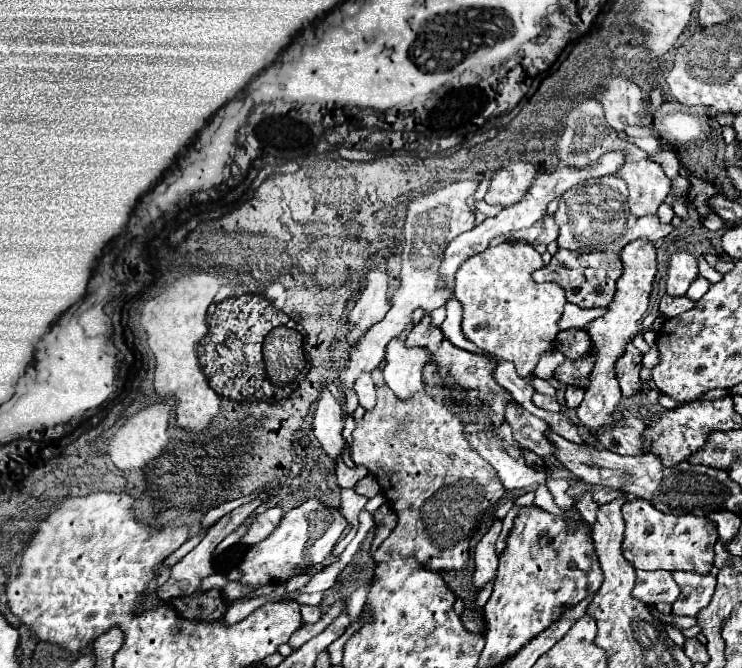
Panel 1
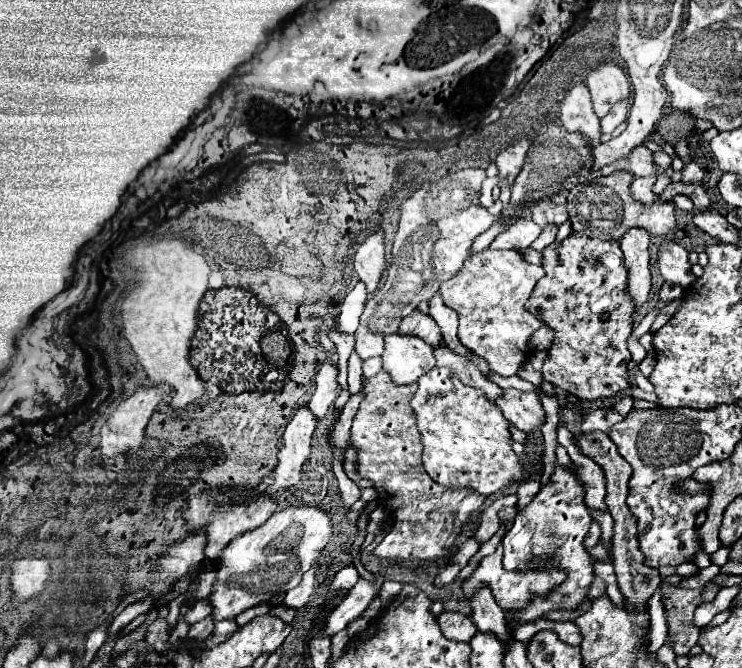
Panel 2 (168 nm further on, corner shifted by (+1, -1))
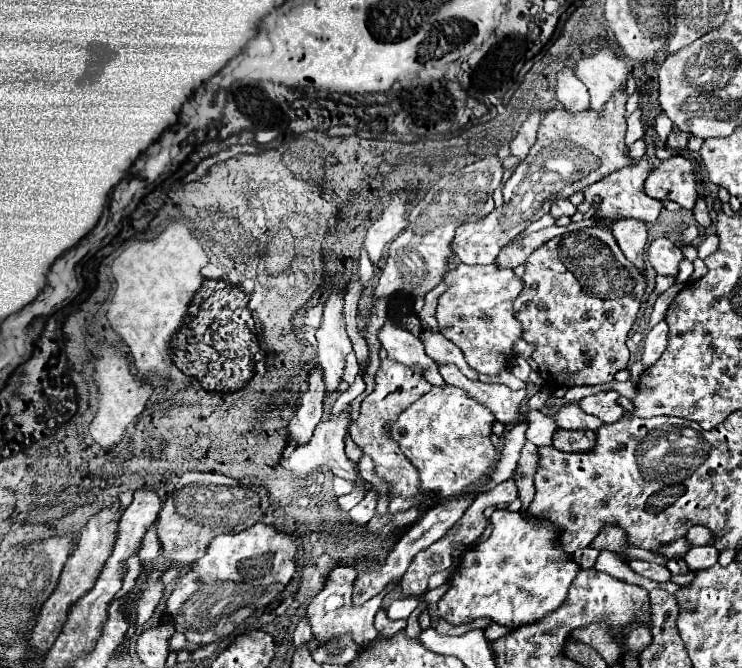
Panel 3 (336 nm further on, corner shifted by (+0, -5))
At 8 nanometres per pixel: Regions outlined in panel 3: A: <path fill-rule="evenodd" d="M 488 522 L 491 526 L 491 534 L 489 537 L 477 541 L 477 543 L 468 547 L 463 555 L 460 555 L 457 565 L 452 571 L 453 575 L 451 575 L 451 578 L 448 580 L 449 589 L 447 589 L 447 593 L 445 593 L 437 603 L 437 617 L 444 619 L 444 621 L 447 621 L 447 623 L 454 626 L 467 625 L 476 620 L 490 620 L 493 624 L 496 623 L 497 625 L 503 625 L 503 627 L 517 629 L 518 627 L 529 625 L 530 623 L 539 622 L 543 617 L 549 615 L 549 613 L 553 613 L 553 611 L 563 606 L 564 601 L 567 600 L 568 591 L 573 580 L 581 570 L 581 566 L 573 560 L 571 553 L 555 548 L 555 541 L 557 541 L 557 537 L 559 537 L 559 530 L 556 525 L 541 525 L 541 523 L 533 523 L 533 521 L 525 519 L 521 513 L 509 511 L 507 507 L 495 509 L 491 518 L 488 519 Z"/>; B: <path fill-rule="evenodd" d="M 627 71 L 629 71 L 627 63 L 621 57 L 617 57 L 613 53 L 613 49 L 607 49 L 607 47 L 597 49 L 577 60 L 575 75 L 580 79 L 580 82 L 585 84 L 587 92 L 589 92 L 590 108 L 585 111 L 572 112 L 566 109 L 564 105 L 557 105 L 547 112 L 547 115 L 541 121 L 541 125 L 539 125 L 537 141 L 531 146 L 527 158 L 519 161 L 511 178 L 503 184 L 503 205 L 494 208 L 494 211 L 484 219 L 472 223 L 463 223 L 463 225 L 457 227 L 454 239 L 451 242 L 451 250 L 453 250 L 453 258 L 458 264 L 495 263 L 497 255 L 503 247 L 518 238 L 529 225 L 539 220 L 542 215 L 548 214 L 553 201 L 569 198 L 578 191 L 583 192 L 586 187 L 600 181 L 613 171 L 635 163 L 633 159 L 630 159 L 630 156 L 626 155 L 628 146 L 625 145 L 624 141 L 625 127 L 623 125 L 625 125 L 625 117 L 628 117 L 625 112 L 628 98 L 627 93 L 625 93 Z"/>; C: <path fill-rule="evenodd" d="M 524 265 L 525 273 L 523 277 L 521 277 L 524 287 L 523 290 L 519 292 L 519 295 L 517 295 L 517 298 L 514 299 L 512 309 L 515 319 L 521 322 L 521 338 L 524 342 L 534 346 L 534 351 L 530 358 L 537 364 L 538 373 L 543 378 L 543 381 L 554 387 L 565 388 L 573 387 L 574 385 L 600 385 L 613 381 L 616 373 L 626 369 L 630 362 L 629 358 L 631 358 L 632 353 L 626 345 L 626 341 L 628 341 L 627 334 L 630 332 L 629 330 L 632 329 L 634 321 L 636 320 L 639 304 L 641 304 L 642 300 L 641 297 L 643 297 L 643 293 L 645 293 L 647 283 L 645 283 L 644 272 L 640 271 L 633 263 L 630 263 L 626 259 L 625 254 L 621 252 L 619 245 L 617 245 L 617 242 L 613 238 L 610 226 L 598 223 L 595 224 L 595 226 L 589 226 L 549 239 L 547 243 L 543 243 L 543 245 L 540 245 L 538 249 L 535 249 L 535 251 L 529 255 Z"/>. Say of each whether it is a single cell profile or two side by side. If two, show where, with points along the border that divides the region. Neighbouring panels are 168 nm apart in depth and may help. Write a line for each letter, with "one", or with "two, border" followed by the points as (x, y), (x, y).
A: one
B: two, border (624, 86), (620, 87), (604, 103), (600, 112), (590, 108)
C: one

